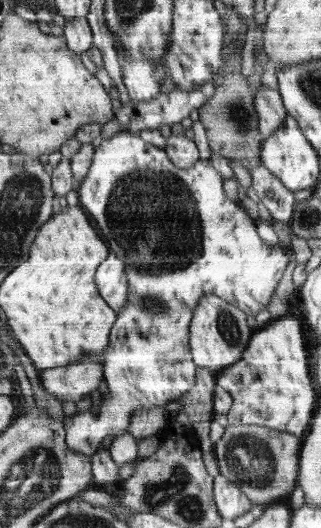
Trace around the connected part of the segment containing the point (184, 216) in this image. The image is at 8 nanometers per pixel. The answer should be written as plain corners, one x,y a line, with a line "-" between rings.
120,131
115,136
103,140
96,148
93,164
91,165
88,175
84,181
78,186
78,201
81,207
88,211
101,229
110,249
116,251
118,257
126,264
130,263
154,263
154,275
152,273
142,273
142,271
128,271
129,275
129,302
125,309
118,314
116,323
111,333
110,348
104,353
105,363
105,381
108,387
108,393
104,393
104,404
100,408
91,407
89,410
81,412
76,411
70,417
64,417
62,425
66,429
67,444
74,451
84,456
92,457
101,447
100,443
106,437
113,436
116,439
118,436
128,434
130,432
130,420
133,418
133,413
137,413
138,409
156,409
164,407
167,404
174,403
174,400
186,395
190,390
194,389
197,384
197,365
194,363
193,352
190,348
191,339
191,323
199,305
199,301
205,296
214,294
222,297
225,301
236,305
242,309
248,316
258,315
259,311
266,308
276,287
280,285
280,279
284,277
284,271
288,267
290,259
287,255
287,249
279,244
267,245
262,241
258,231
256,231
255,219
246,211
242,205
242,199
230,200
228,195
224,193
224,179
222,175
212,167
210,161
200,160
194,167
188,169
180,169
170,159
169,153
165,149
160,149
158,146
147,142
142,136
134,135

